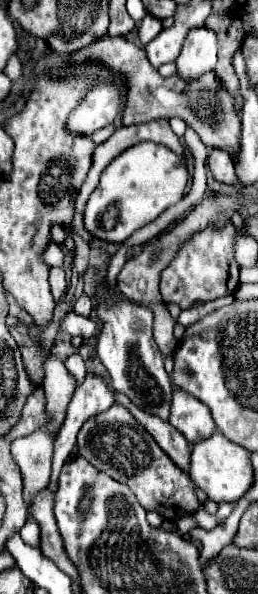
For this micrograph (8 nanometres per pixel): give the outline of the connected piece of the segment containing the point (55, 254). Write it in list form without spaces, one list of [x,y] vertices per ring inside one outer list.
[[[56,243],[48,245],[48,249],[44,253],[44,263],[48,263],[50,267],[62,267],[62,263],[64,263],[64,251]]]

